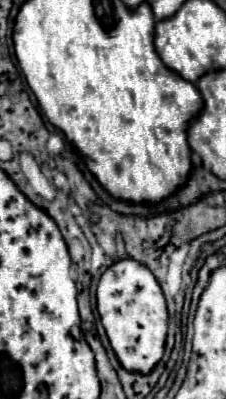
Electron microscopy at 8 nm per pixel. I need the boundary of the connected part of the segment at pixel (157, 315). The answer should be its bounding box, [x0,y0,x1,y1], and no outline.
[97,258,169,374]

